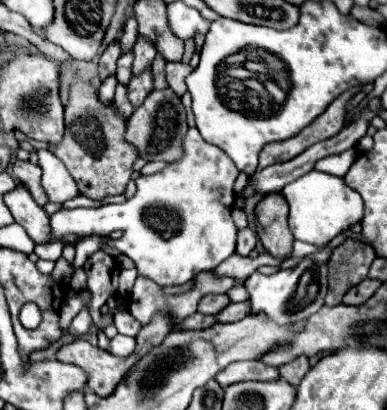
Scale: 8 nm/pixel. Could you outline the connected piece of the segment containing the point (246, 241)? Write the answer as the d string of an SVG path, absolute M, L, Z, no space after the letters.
M250 228L238 230L238 244L236 244L236 254L240 256L250 256L250 252L256 248L256 232L252 232Z

